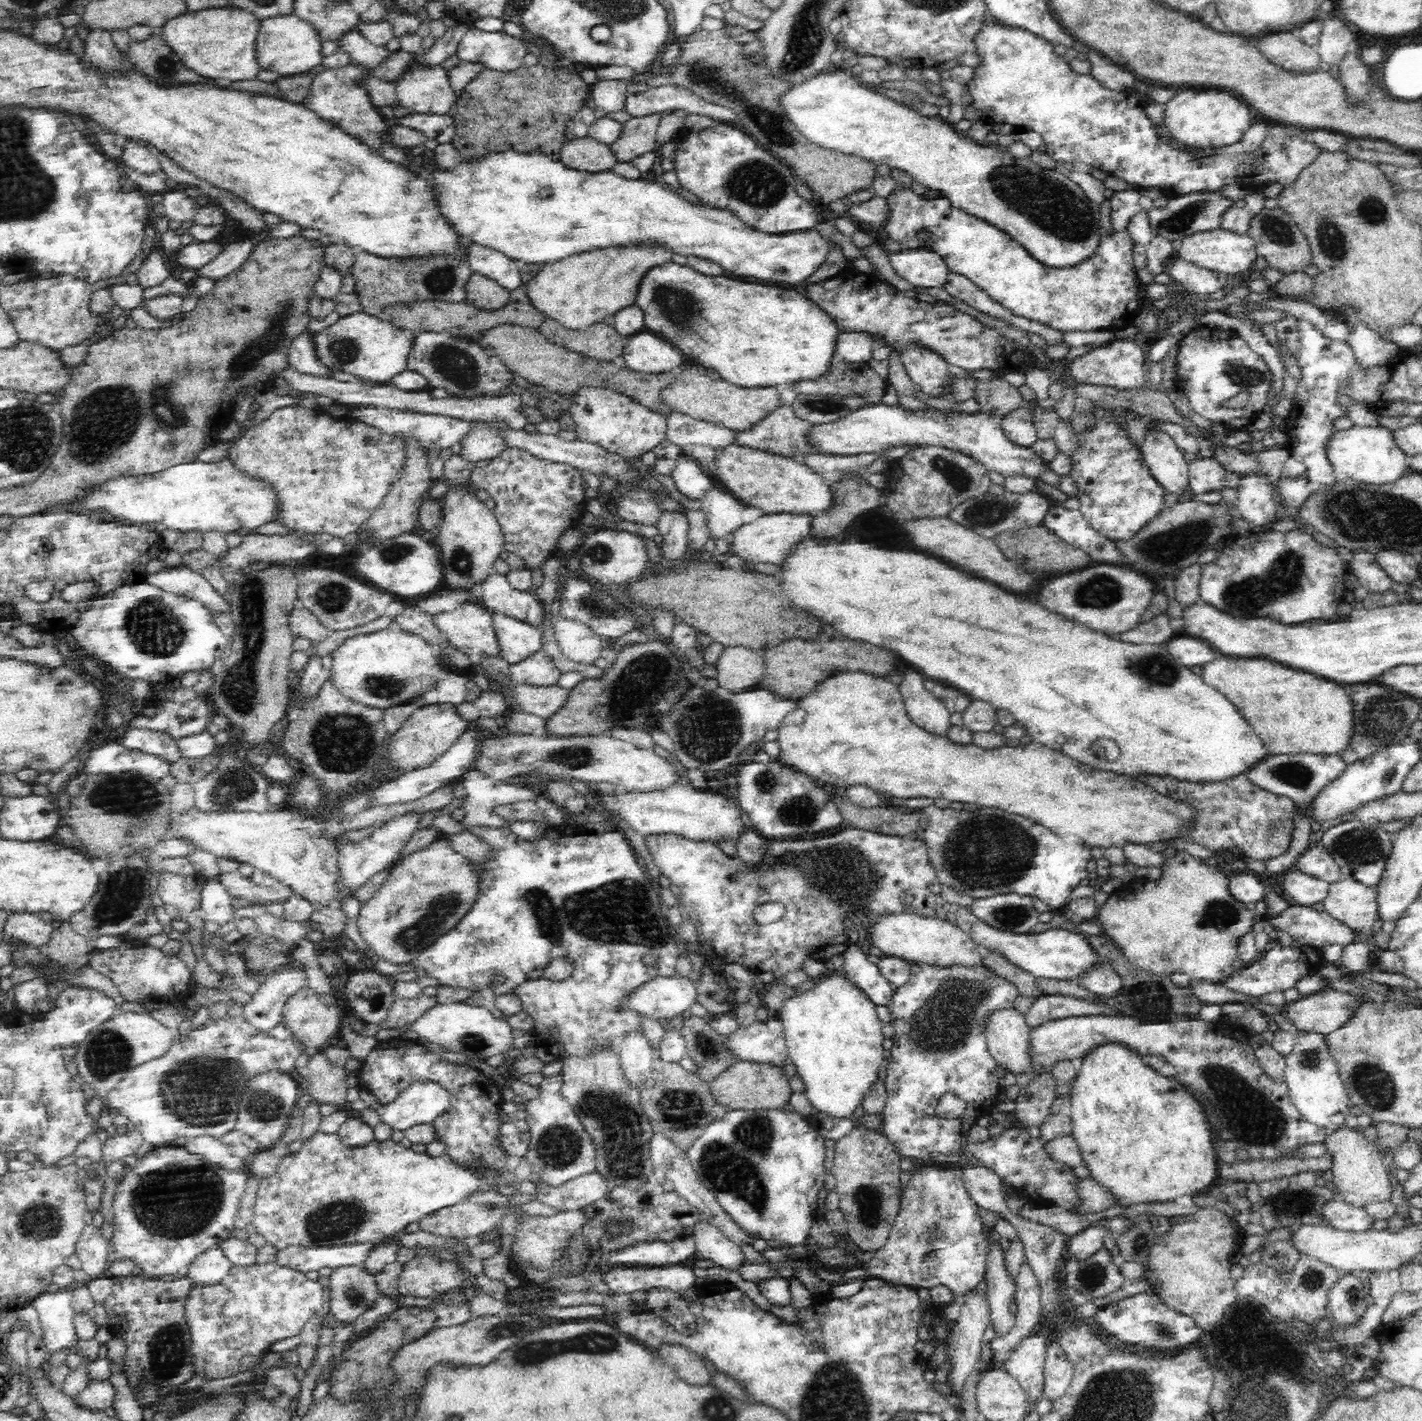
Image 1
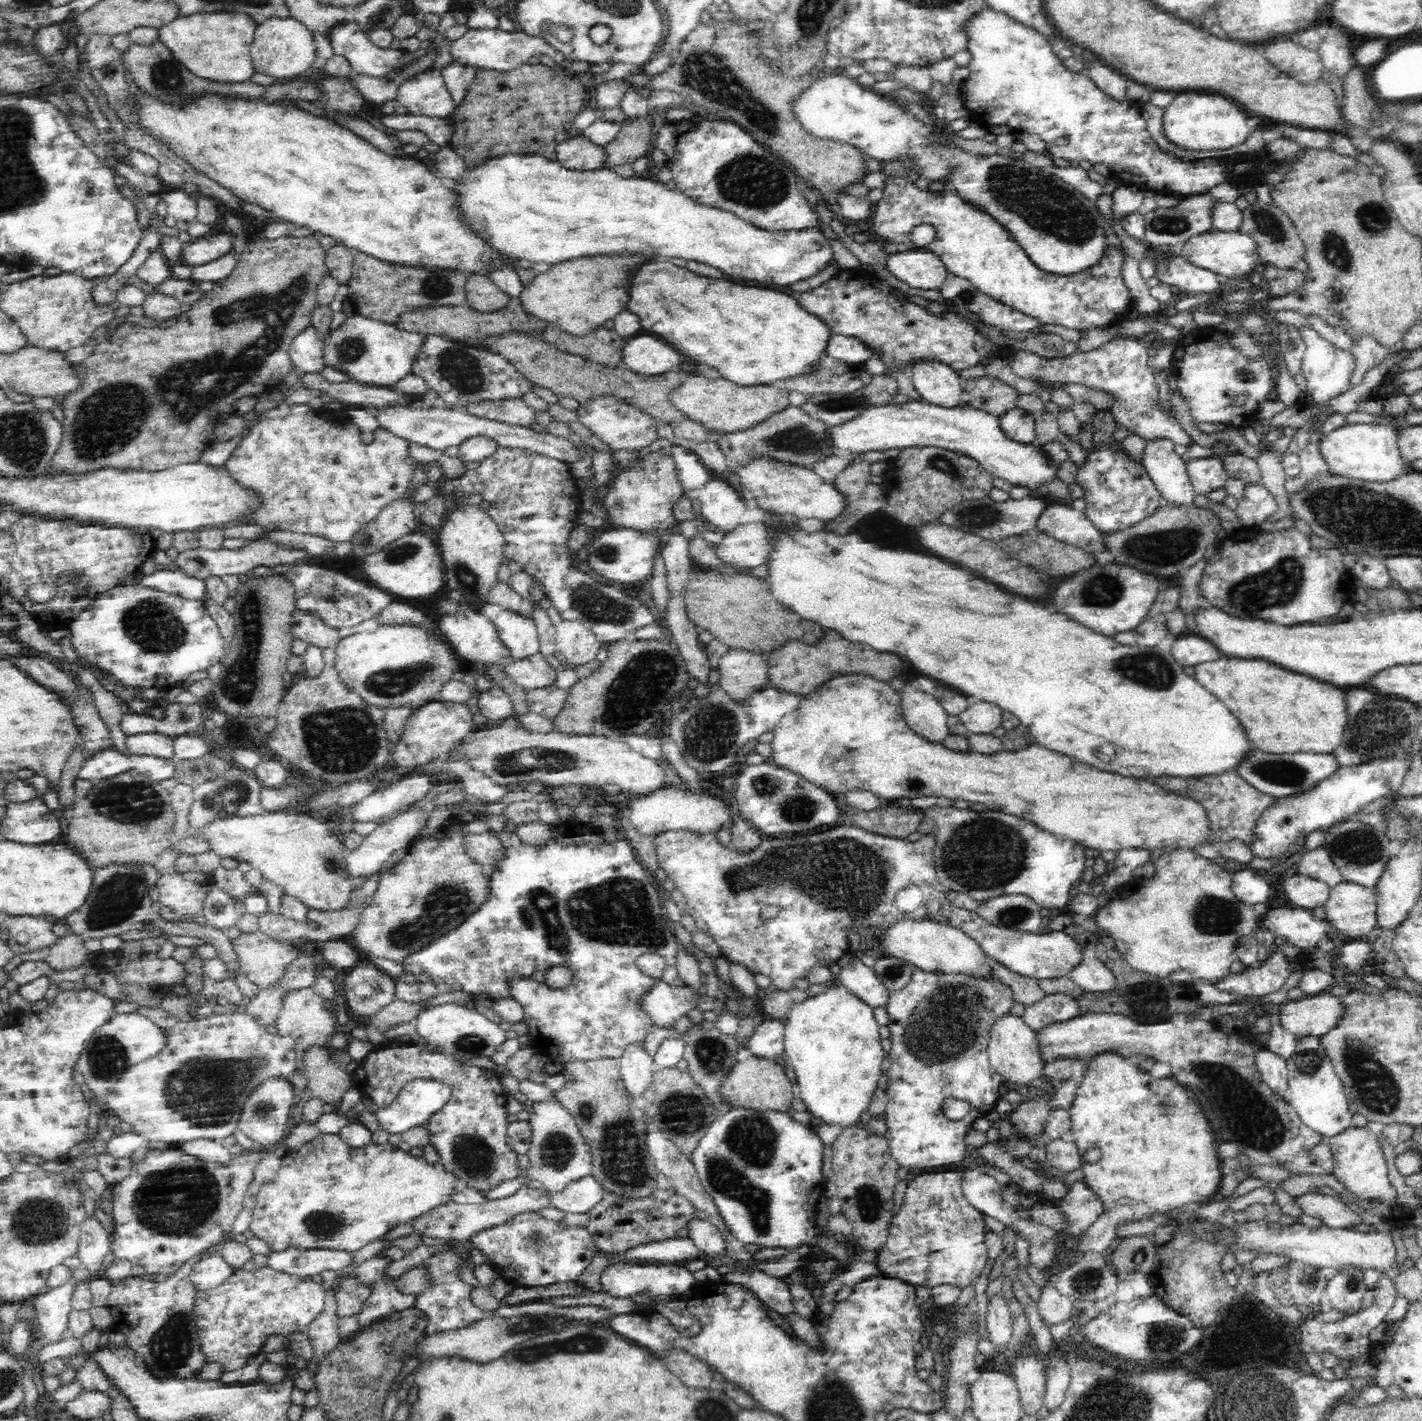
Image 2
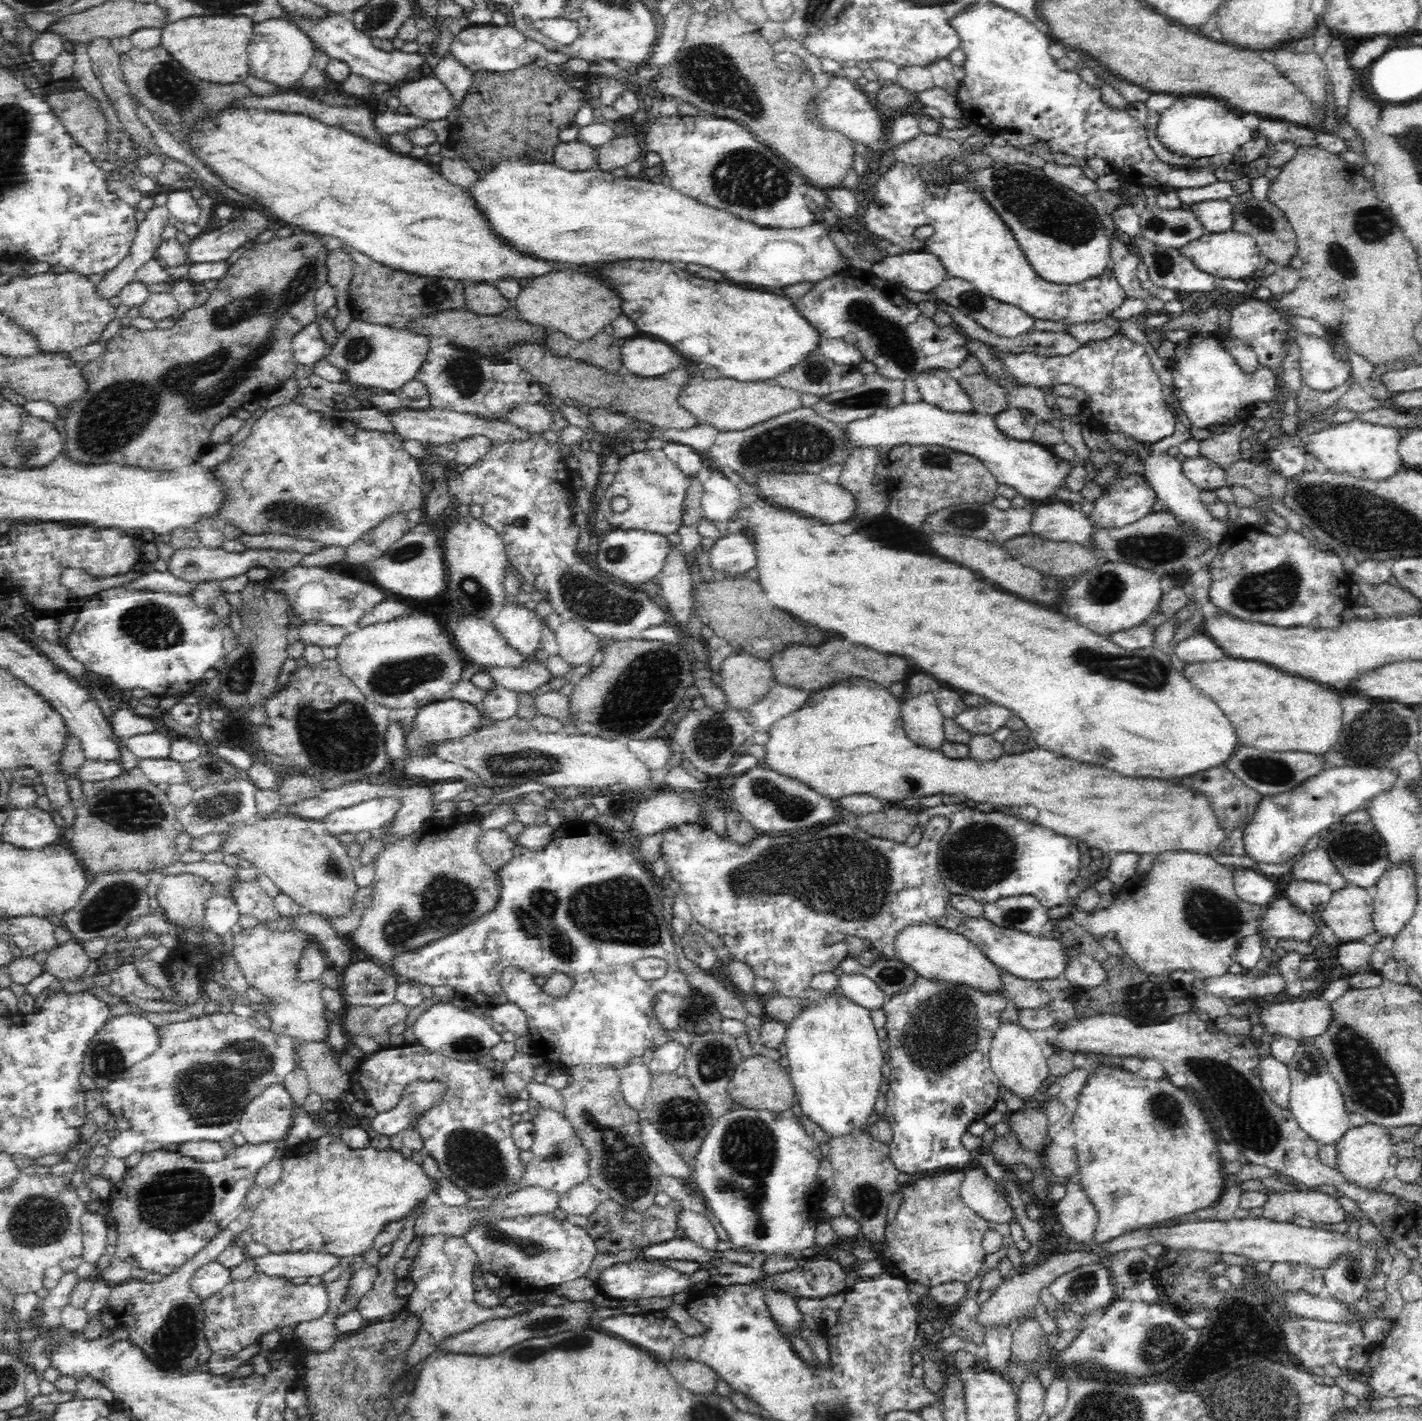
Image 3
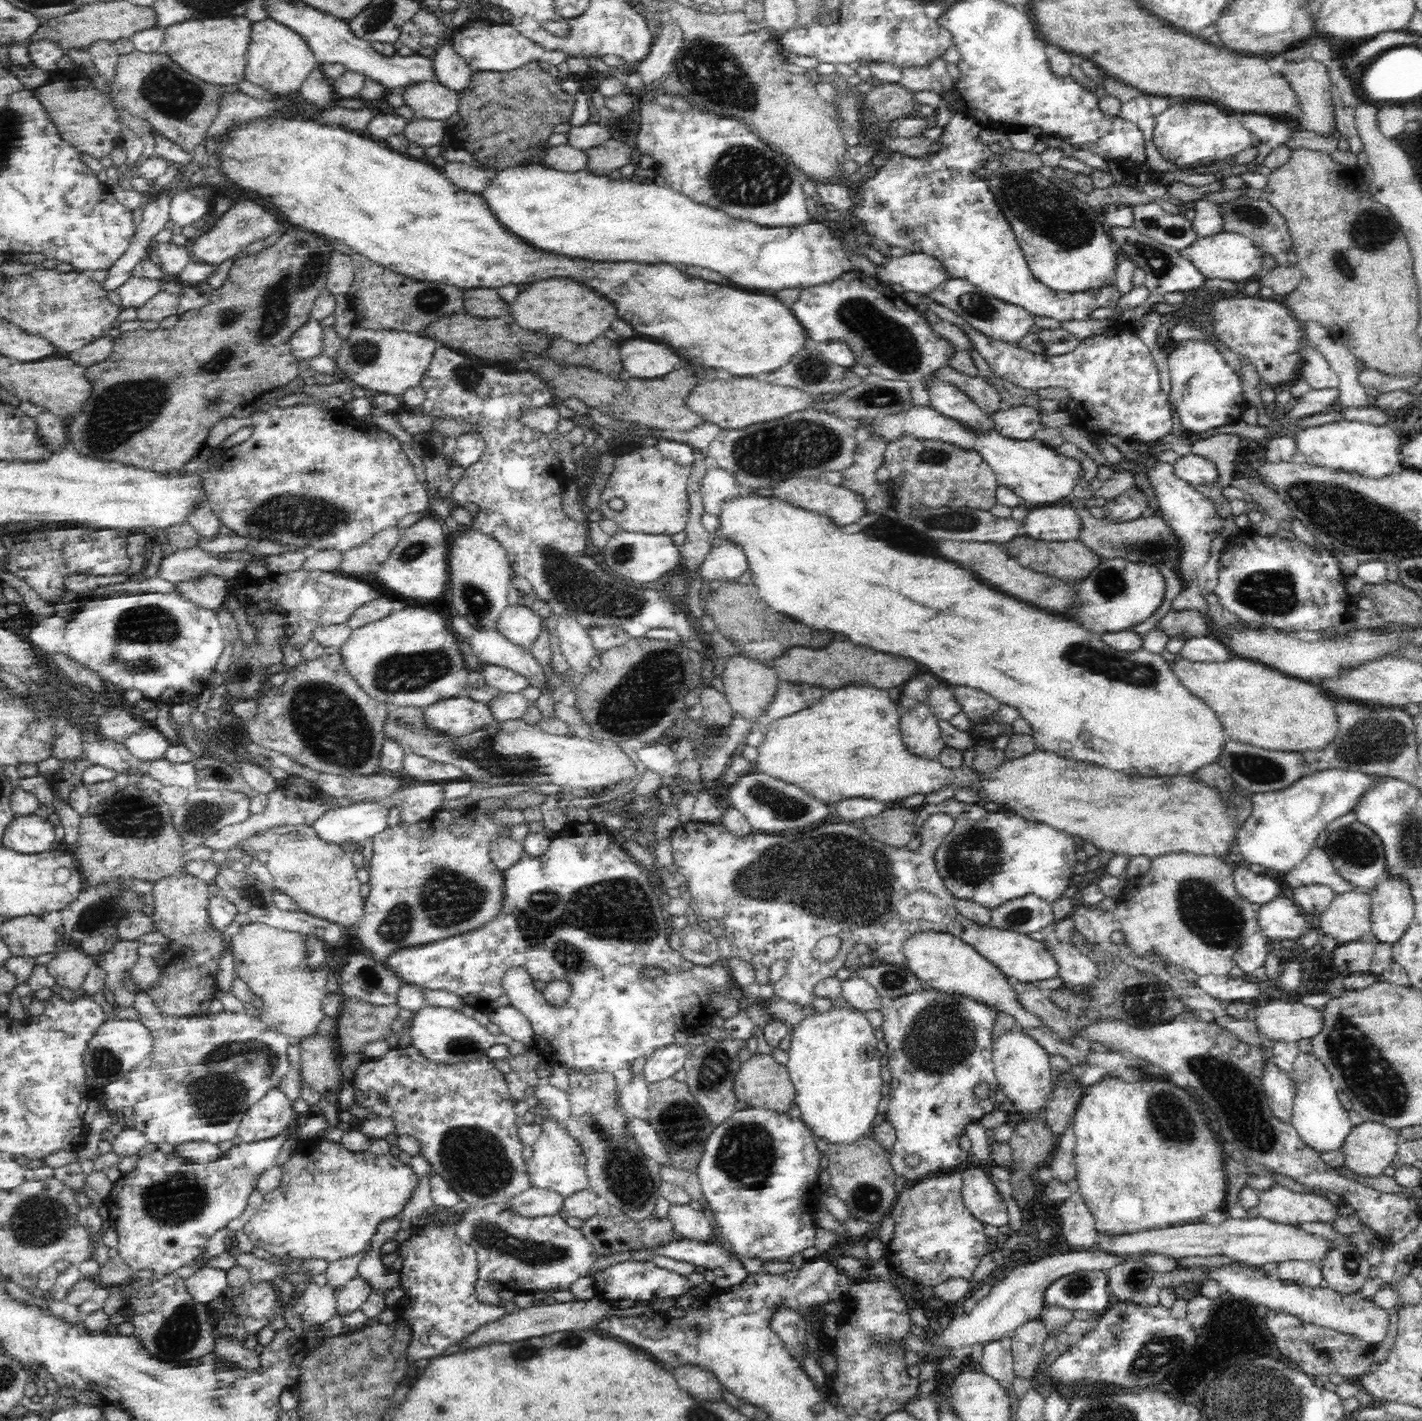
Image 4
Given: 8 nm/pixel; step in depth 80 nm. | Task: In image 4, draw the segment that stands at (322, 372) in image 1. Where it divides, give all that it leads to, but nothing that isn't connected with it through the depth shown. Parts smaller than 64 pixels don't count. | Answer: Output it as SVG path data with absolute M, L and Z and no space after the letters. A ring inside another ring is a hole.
M310 318L290 338L293 356L300 361L312 361L323 354L323 330L320 322Z

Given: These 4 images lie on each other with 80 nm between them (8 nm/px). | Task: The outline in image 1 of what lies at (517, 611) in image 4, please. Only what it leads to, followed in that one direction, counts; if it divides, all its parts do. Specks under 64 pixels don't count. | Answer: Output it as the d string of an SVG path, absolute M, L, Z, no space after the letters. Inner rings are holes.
M493 615L498 654L511 665L530 658L542 648L542 634L534 627L509 616Z

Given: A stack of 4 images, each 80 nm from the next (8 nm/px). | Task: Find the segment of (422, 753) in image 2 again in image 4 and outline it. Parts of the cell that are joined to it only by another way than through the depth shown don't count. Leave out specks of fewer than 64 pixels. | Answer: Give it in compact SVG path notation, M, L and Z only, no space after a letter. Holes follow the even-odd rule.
M467 696L452 697L423 709L426 728L444 736L460 738L493 723L487 703L474 702Z

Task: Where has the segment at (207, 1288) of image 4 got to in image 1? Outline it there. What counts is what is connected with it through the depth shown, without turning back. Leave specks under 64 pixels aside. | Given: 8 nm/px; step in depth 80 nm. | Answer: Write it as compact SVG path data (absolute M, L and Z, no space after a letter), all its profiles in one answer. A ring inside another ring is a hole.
M219 1246L201 1252L186 1272L191 1282L211 1285L222 1280L233 1264Z

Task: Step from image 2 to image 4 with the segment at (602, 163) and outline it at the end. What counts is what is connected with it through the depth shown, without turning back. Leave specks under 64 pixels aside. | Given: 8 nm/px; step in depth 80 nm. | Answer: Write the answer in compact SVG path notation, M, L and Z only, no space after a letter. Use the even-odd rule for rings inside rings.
M570 143L552 146L546 150L544 165L564 172L586 171L589 155L586 149L572 147Z

